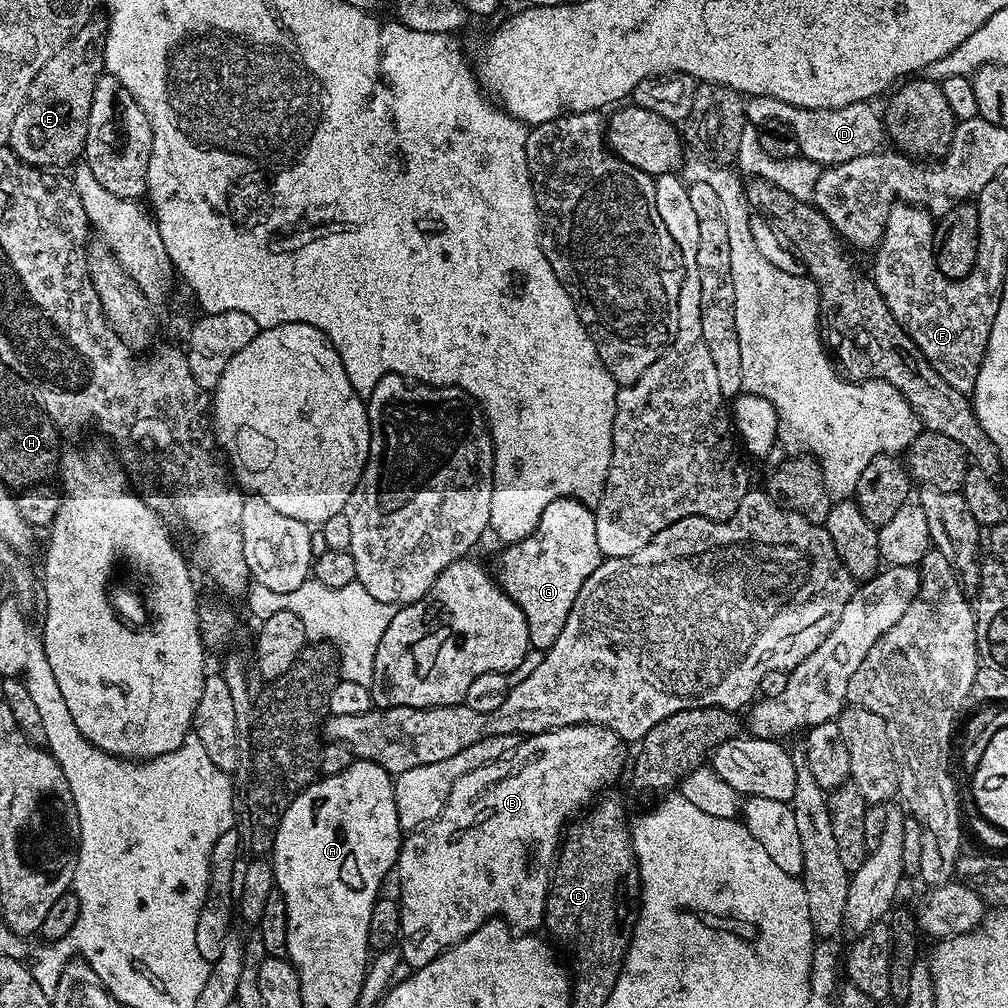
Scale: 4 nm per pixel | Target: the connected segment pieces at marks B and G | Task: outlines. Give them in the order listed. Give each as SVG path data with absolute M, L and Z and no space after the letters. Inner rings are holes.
M597 724L562 726L521 739L519 743L505 760L493 759L481 768L470 770L470 774L462 774L462 778L454 782L440 817L403 837L394 876L400 879L400 914L406 914L406 924L400 924L398 945L403 963L409 969L426 966L440 956L442 946L462 942L493 918L503 918L517 933L535 933L536 927L539 929L544 922L544 903L566 822L583 813L601 793L611 789L608 787L626 768L625 741ZM428 934L438 950L426 944Z
M572 497L558 498L542 510L542 518L536 531L528 536L521 536L518 542L507 545L503 549L500 561L494 567L494 579L500 588L513 602L520 607L526 618L528 627L528 643L533 649L547 650L558 642L558 634L562 634L562 626L566 626L566 618L574 606L574 598L578 598L578 590L598 570L602 559L598 550L598 530L596 514L589 505Z

